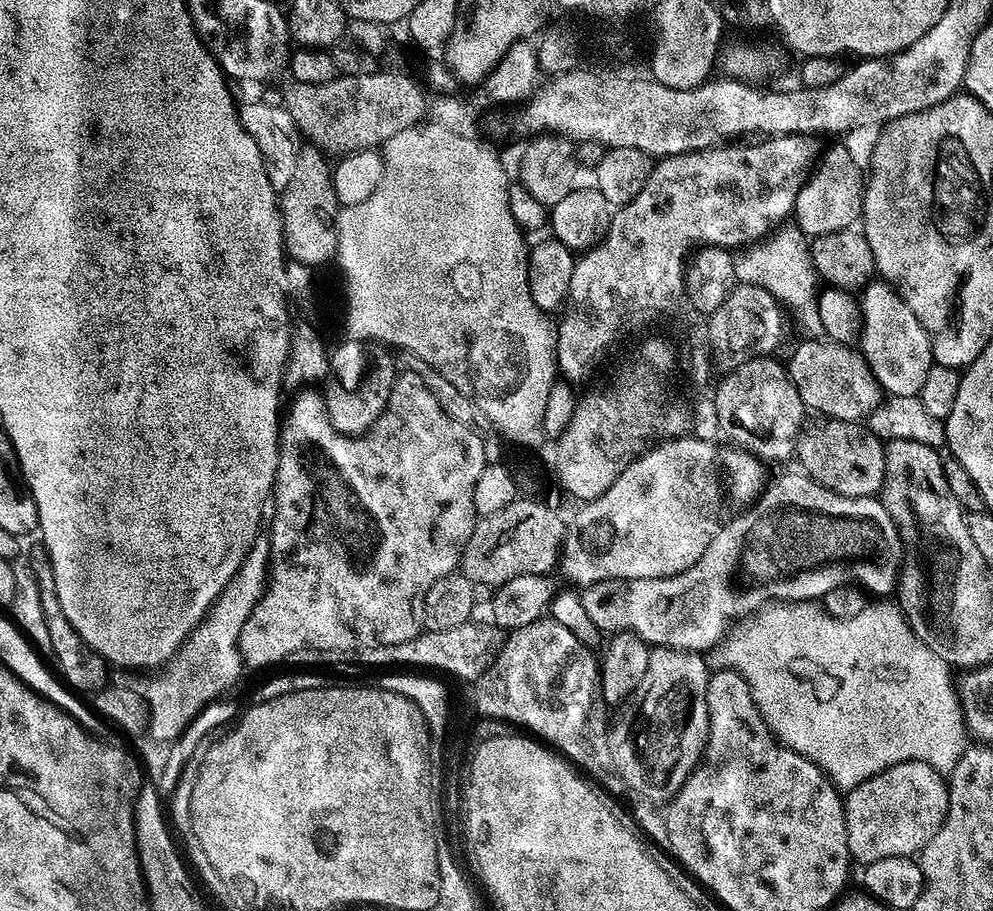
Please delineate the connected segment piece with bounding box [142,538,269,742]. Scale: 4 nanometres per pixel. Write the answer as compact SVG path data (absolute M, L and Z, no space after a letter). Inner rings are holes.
M258 538L248 549L246 558L224 589L192 629L161 672L156 672L142 687L142 695L150 713L147 729L156 740L173 742L188 728L188 724L212 701L219 701L227 688L236 684L242 661L238 651L240 631L246 618L254 610L266 587L268 577L268 544Z

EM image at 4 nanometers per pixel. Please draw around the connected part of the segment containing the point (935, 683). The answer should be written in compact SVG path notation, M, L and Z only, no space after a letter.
M811 600L765 604L768 604L765 608L758 609L756 613L753 611L743 621L745 624L736 633L733 631L719 645L718 651L720 650L720 656L724 659L723 667L738 673L746 682L746 686L750 686L750 694L754 698L760 717L764 719L772 735L785 748L797 752L802 758L816 764L836 788L844 794L851 792L862 782L874 778L882 770L886 770L890 766L898 766L902 762L926 762L926 766L934 766L934 770L938 770L942 774L952 773L954 766L958 766L960 756L966 747L966 729L964 727L964 712L960 709L959 697L954 689L954 680L951 680L948 674L950 666L942 658L938 658L938 654L934 654L934 650L930 650L930 646L926 646L920 641L908 624L908 617L900 611L899 603L869 603L868 608L862 610L862 614L857 614L855 618L849 620L834 618L819 603Z

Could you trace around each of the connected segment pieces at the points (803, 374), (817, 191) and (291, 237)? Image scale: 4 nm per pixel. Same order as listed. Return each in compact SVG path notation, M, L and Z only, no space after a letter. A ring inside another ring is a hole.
M827 338L804 339L808 340L793 350L792 357L786 360L786 367L805 409L812 411L813 408L829 420L867 421L869 414L880 404L882 389L859 347Z
M846 145L825 147L812 175L804 183L796 199L796 227L808 238L834 234L834 230L853 227L861 219L864 210L865 183L865 173L860 173L860 164L852 157L852 152Z
M311 146L301 147L294 174L279 193L280 221L284 223L284 250L305 266L324 264L336 255L336 213L338 201L332 184L330 164L325 154Z

